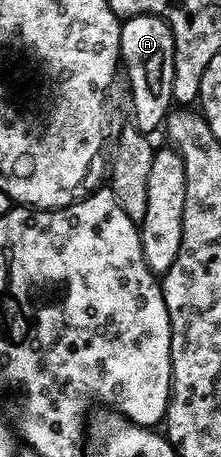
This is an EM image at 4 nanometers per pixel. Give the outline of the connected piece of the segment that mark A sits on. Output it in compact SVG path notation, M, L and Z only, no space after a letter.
M130 16L121 25L121 59L123 76L129 79L129 96L133 99L132 123L146 134L164 125L165 117L174 107L173 35L169 23L161 16Z

